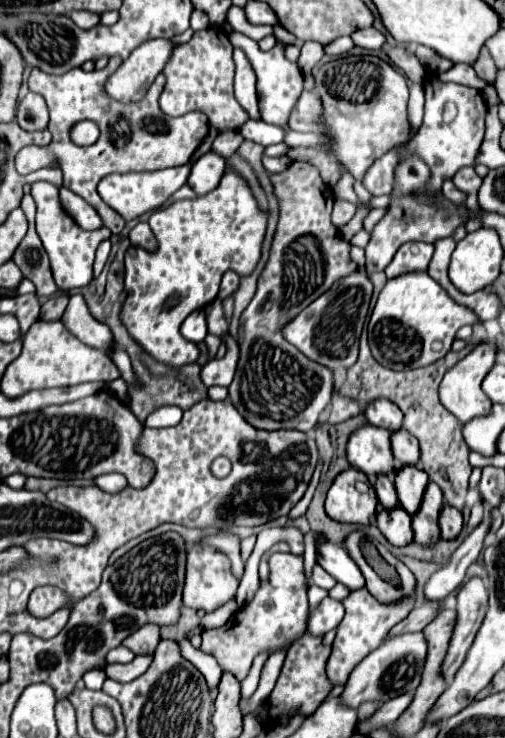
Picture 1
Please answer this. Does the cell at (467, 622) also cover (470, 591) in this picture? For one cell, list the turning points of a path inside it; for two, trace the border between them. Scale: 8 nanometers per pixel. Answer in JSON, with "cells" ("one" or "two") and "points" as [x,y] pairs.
{"cells":"one","points":[[465,618]]}

